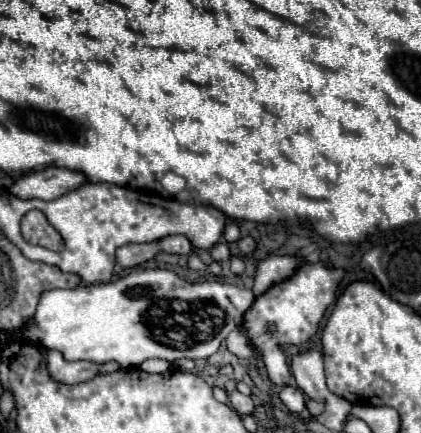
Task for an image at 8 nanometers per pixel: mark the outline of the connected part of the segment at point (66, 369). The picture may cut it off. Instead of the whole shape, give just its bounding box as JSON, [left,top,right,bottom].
[46,351,120,385]

